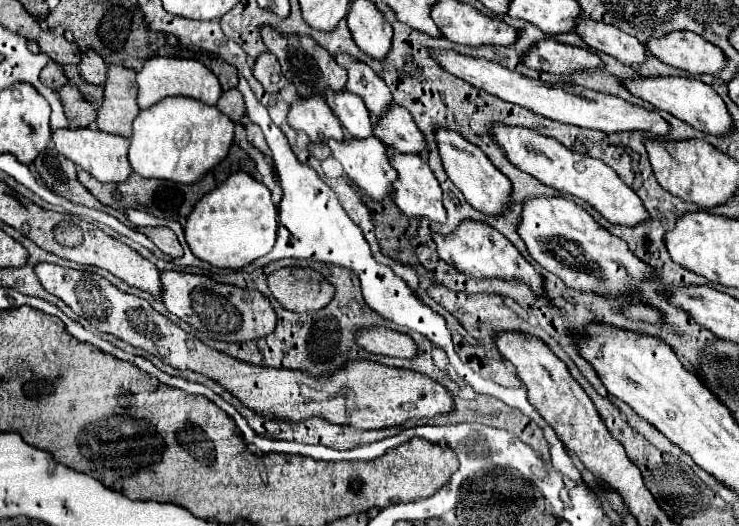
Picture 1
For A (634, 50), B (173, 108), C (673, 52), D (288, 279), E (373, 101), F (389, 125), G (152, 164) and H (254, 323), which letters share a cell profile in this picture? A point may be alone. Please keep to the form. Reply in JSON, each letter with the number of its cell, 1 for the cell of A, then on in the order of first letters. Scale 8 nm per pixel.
{"A":1,"B":2,"C":3,"D":4,"E":5,"F":6,"G":2,"H":7}

